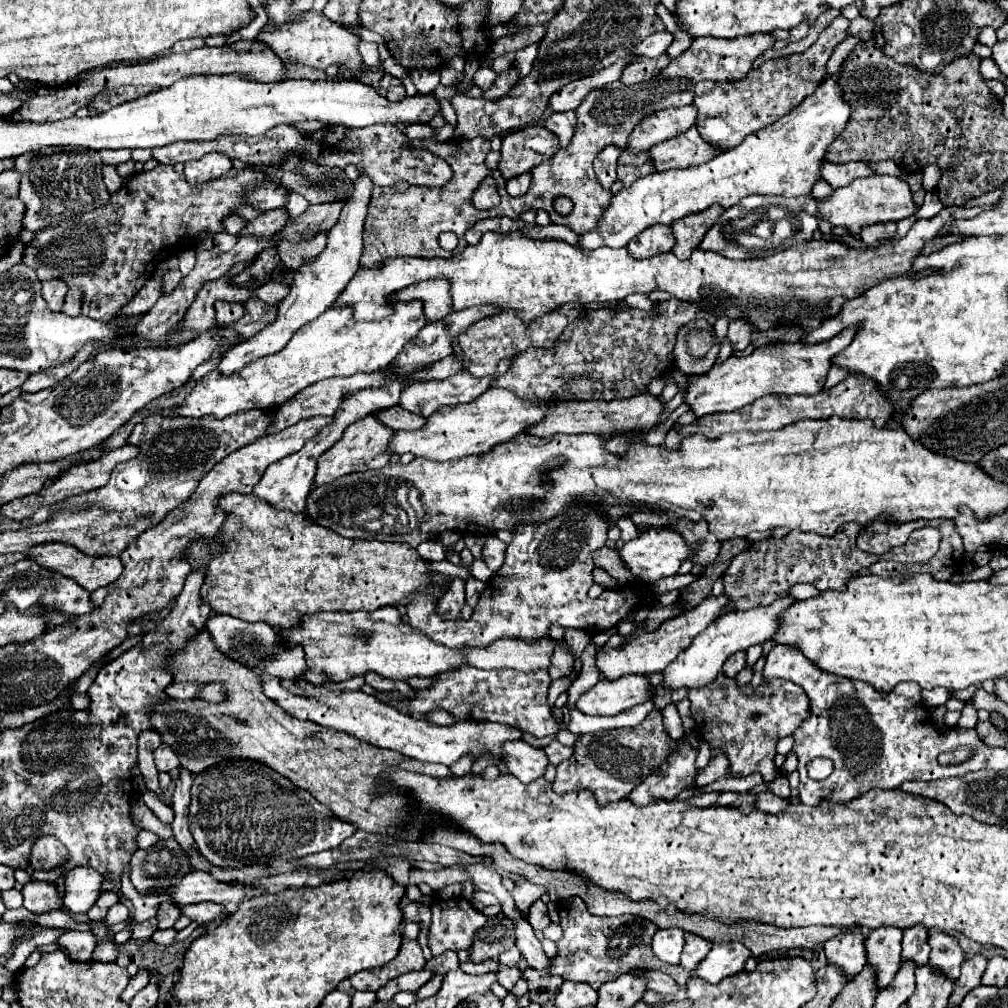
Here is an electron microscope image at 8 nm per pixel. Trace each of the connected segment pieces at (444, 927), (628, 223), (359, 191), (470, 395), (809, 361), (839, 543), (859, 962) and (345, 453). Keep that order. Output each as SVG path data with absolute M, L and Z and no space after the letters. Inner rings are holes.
M464 898L434 900L432 924L428 934L428 946L434 956L446 950L468 950L472 946L472 934L486 924L486 916L472 908Z
M838 74L826 78L820 88L800 104L800 108L794 108L784 116L784 120L754 132L744 140L744 144L694 168L654 172L636 180L632 186L622 188L612 196L612 202L604 210L598 226L578 238L578 246L582 250L596 250L600 246L624 248L642 230L654 224L670 226L678 218L710 208L714 202L722 208L730 208L744 196L752 194L808 196L816 178L820 178L820 164L824 162L826 148L844 130L850 116L836 80Z
M366 174L358 176L358 180L354 182L354 192L344 202L344 208L342 208L342 214L340 214L336 226L328 232L328 246L326 246L326 250L322 254L318 254L312 262L308 262L308 264L304 264L304 266L300 266L296 270L294 282L290 286L290 294L278 306L276 322L268 324L262 332L258 332L250 340L232 346L230 352L224 354L222 362L218 364L218 368L224 374L236 372L244 364L250 364L252 360L258 360L262 356L278 352L280 348L284 348L288 344L288 340L292 338L292 334L300 326L316 320L324 310L328 310L332 306L336 296L346 288L346 284L350 282L350 278L356 274L356 270L360 266L358 260L360 260L360 254L362 254L362 232L364 232L364 220L366 220L368 204L370 204L370 198L372 198L372 186L374 184L372 184L372 180Z
M466 370L450 376L448 380L424 380L414 382L402 390L400 406L428 418L442 406L458 406L476 400L484 390L490 388L492 378L474 378Z
M858 326L842 330L838 336L834 336L828 342L820 344L774 344L770 348L754 350L746 358L734 358L730 356L726 362L714 364L714 368L702 376L692 376L688 382L686 398L684 402L690 406L696 418L702 418L706 414L714 412L734 412L740 410L754 400L768 396L768 394L818 394L824 388L824 380L828 374L830 358L842 352L854 338Z
M844 524L832 538L816 536L814 532L788 532L784 538L768 538L750 544L744 552L732 558L724 572L724 594L736 610L748 610L758 606L770 606L774 600L790 594L794 584L806 582L816 586L820 592L846 588L846 582L868 568L878 556L870 556L856 546L856 536L862 528L858 524Z
M844 932L824 944L826 962L832 966L838 966L846 982L850 982L854 976L862 972L864 964L864 936L852 936L850 932Z
M372 414L366 416L364 420L356 422L356 424L350 424L342 436L342 440L338 440L328 452L324 452L318 460L318 470L316 470L316 478L314 478L314 486L312 488L318 488L326 482L332 482L340 476L346 476L346 474L354 474L354 472L364 472L364 470L378 470L378 468L384 468L390 460L390 452L388 452L388 440L392 438L392 430L390 428L384 428Z

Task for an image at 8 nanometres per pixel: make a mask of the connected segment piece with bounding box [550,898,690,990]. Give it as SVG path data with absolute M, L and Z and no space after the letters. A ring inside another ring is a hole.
M572 898L560 904L560 924L564 930L564 938L558 942L560 954L552 960L552 968L550 968L552 974L564 976L564 980L572 980L572 982L586 982L594 990L598 990L602 984L612 982L626 972L660 970L672 976L680 986L680 990L682 988L686 990L690 972L680 966L670 966L664 964L662 960L656 960L650 948L652 936L658 930L656 924L636 916L618 916L618 918L592 916L582 898Z

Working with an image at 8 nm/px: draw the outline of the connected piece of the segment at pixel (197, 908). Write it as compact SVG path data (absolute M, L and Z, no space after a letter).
M200 902L200 904L190 904L182 908L182 914L188 916L190 920L198 922L198 924L210 924L216 918L224 918L226 908L220 904L212 904L212 902Z

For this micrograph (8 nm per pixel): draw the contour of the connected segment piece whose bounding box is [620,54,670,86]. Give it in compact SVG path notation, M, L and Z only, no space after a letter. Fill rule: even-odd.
M662 54L656 60L634 60L632 64L628 64L628 68L624 70L624 76L620 80L630 86L652 80L654 76L660 74L662 68L668 66L668 62L670 62L668 54Z

